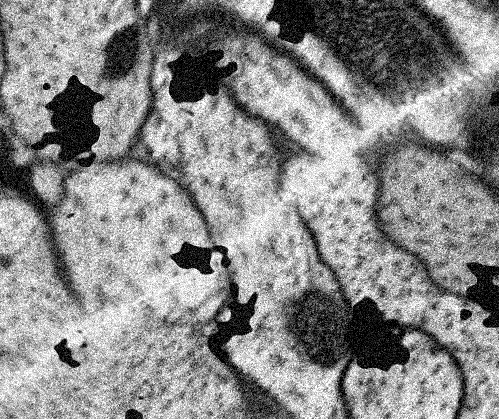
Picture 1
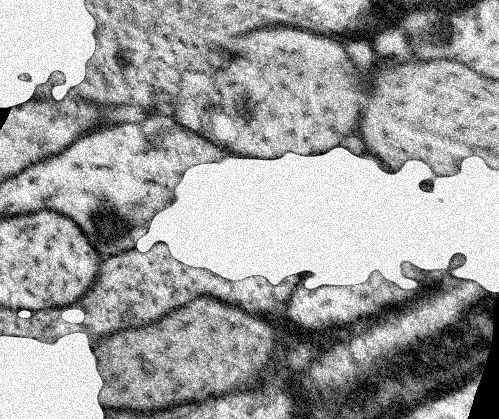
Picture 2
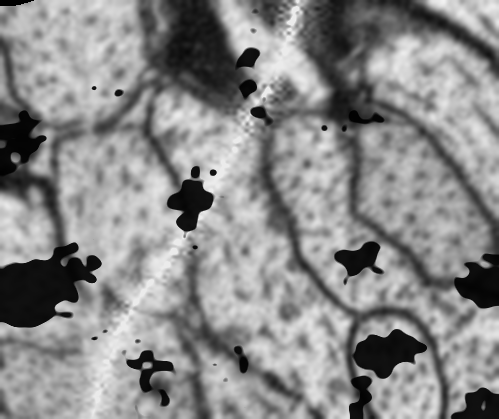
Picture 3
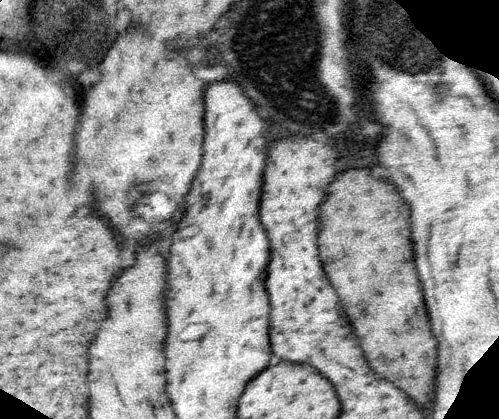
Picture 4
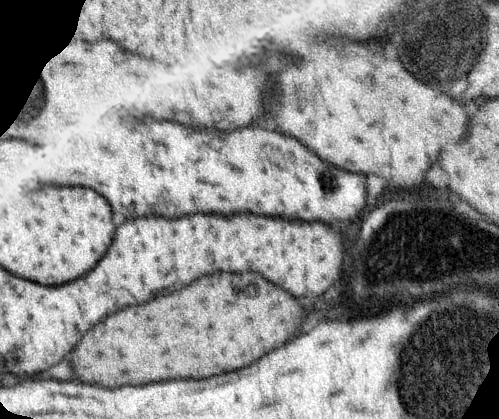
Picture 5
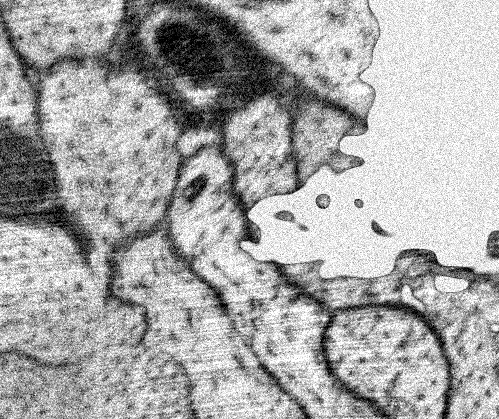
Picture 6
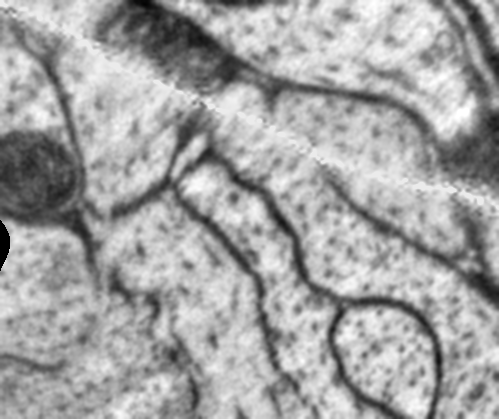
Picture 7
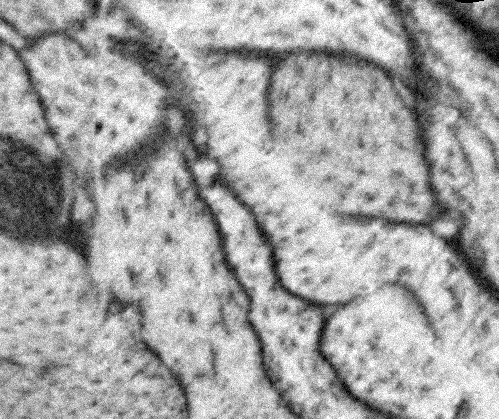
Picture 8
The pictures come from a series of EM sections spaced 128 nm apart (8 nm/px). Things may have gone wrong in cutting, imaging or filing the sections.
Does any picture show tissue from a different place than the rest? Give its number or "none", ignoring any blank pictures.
none

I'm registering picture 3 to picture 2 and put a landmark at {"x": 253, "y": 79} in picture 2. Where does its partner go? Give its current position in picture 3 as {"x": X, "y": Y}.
{"x": 123, "y": 273}

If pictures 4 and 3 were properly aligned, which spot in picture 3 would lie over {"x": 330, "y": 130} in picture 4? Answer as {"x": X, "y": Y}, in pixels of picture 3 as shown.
{"x": 291, "y": 89}

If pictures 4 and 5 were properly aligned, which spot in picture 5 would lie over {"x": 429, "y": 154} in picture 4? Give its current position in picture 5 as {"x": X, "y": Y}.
{"x": 303, "y": 378}

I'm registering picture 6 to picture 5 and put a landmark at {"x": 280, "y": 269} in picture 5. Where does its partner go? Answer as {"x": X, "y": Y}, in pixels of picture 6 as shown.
{"x": 290, "y": 168}

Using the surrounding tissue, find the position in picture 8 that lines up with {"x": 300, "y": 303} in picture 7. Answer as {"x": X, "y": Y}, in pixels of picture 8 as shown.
{"x": 287, "y": 315}

